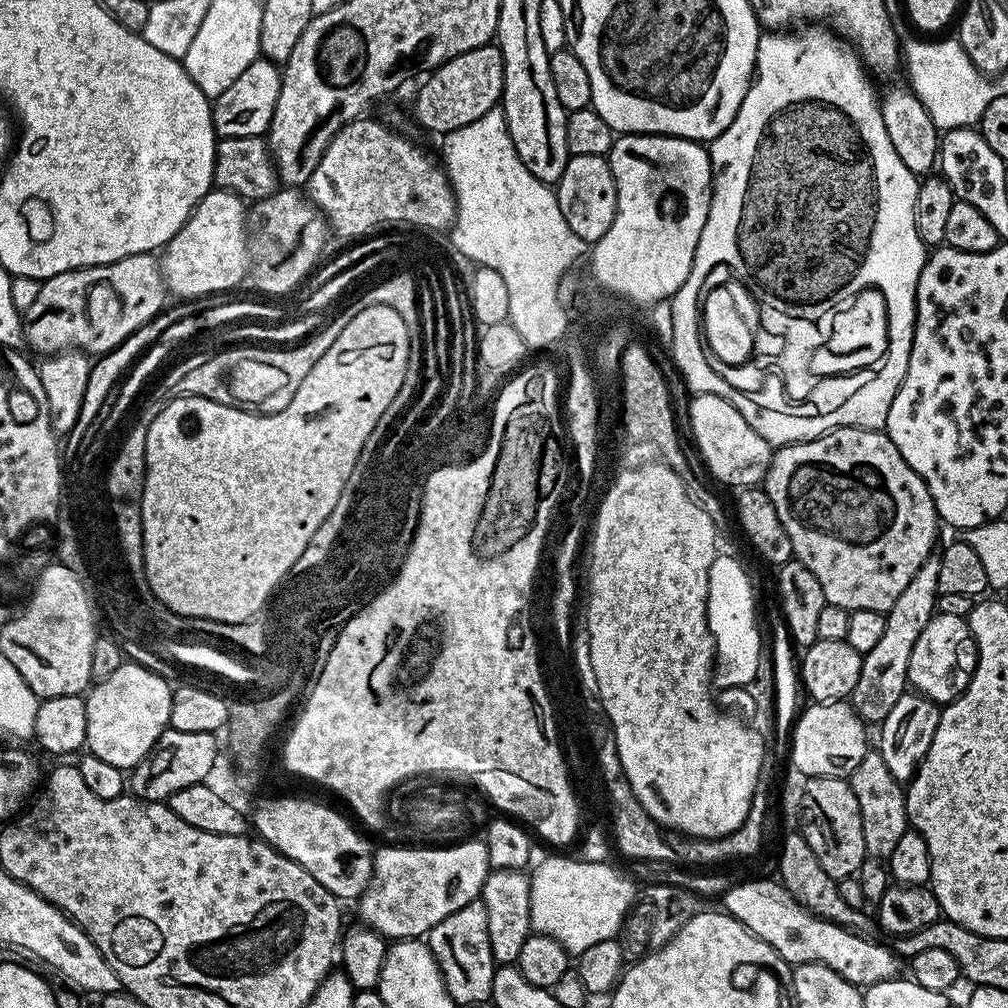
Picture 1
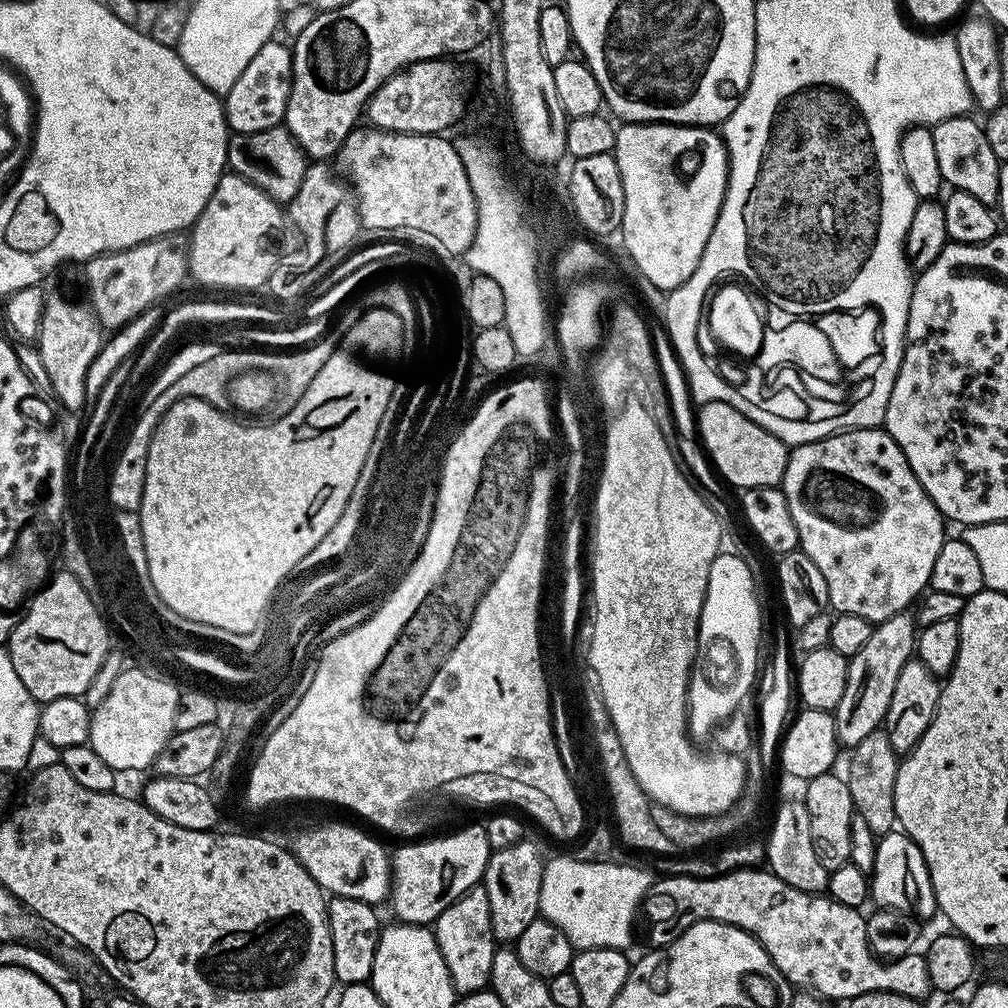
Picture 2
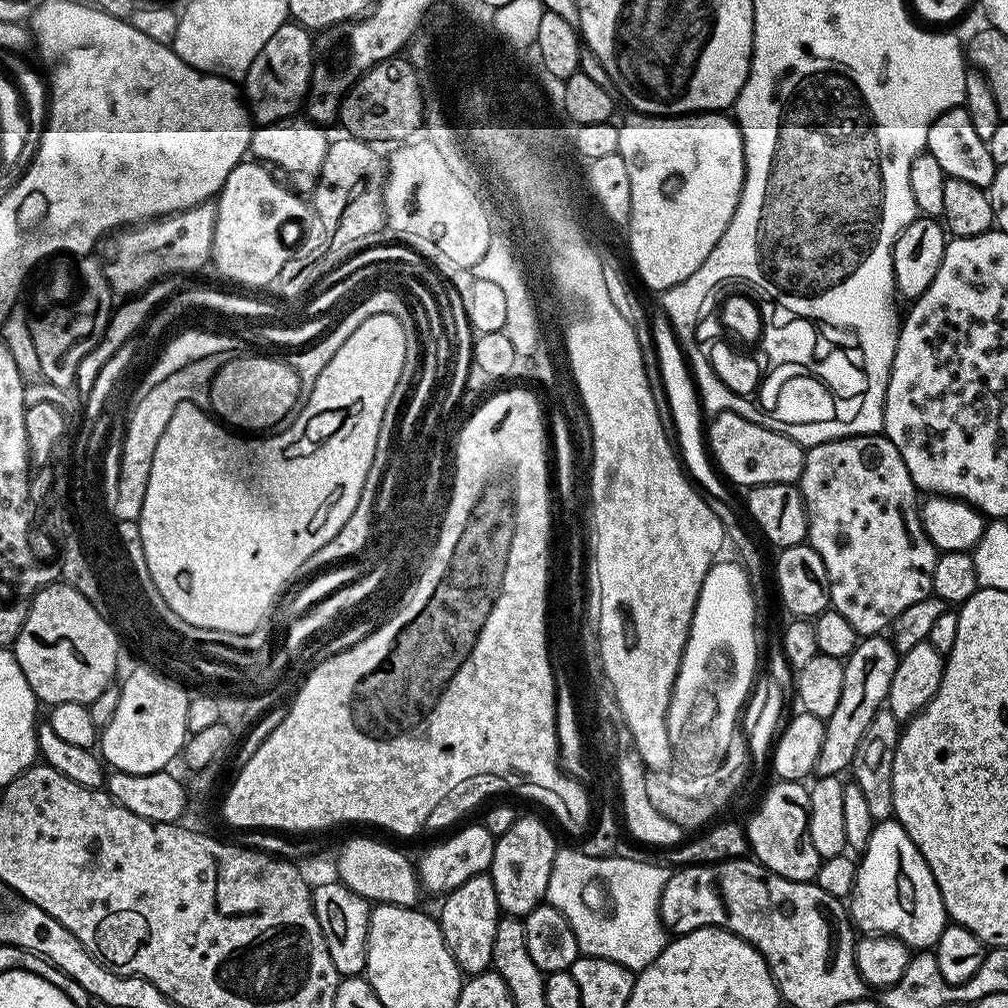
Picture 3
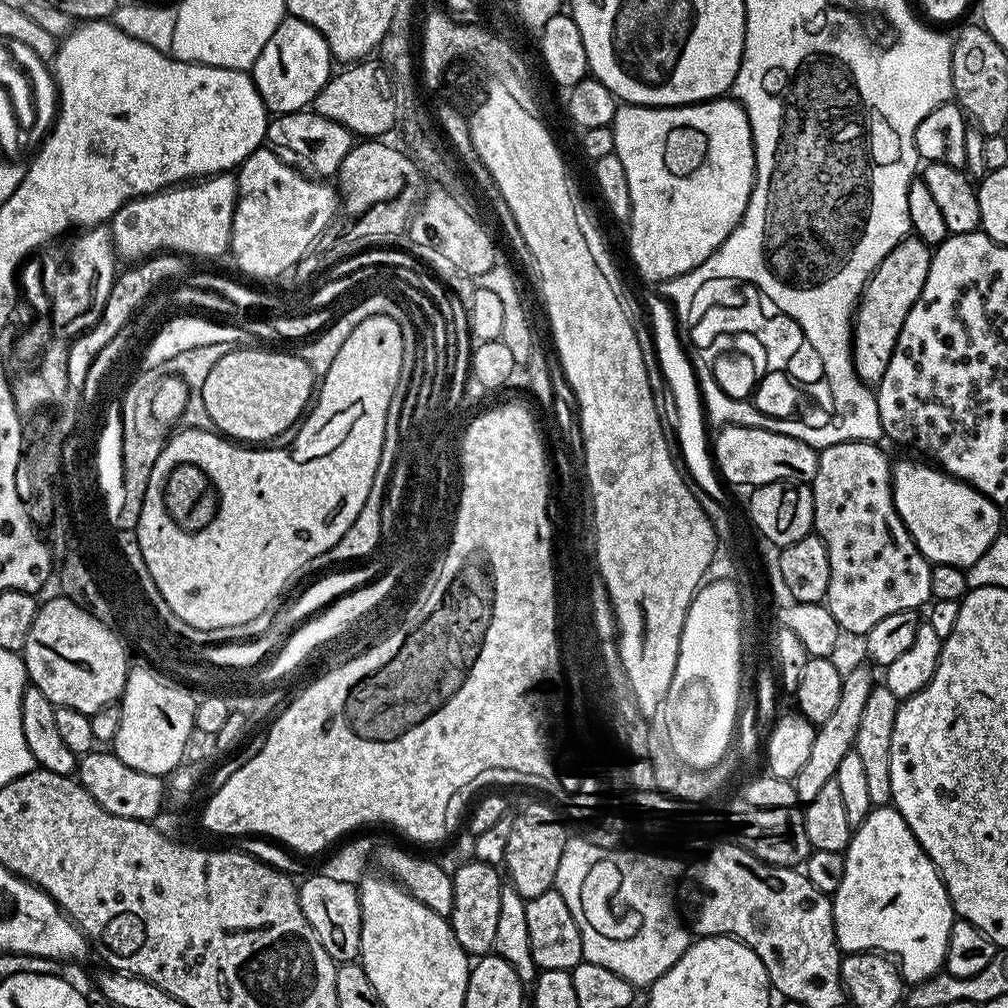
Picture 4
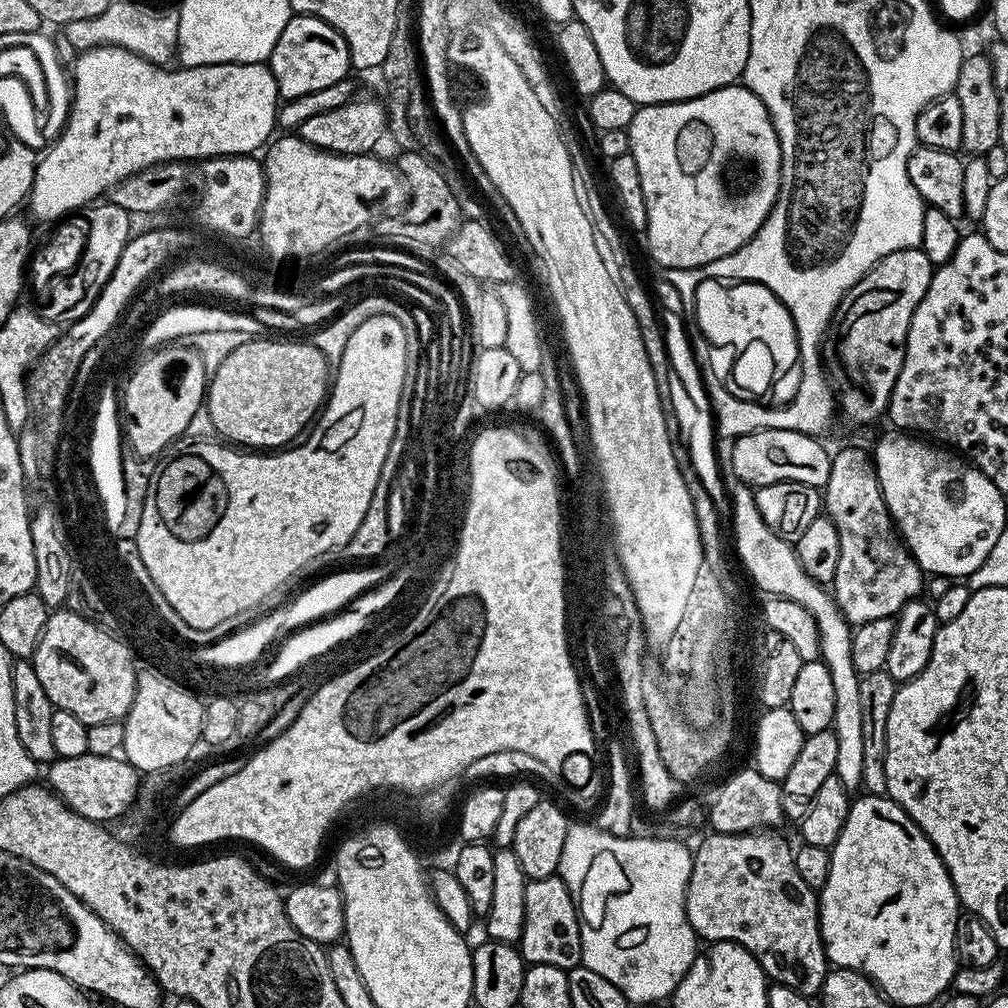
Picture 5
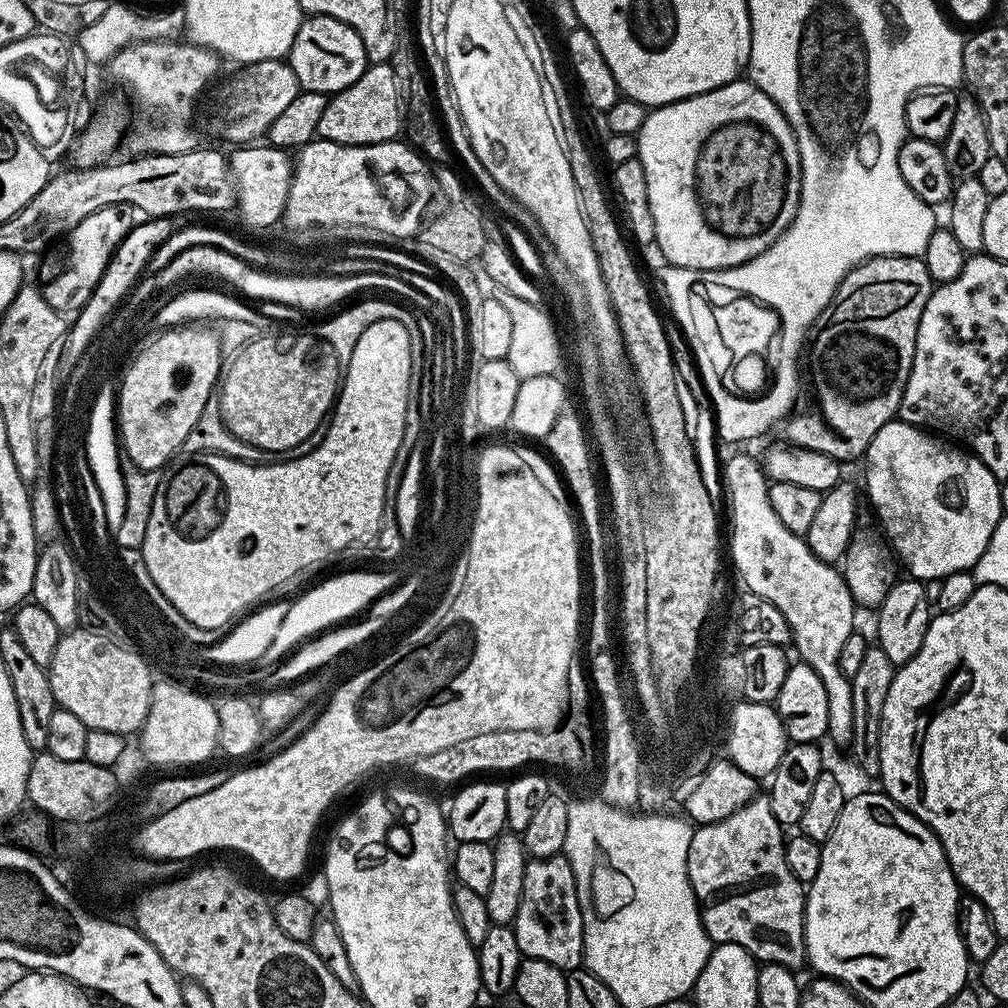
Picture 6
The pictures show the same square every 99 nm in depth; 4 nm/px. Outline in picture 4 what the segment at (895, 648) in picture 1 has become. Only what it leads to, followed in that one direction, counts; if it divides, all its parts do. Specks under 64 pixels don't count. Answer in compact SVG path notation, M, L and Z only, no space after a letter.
M856 668L852 673L844 676L838 707L834 709L834 714L830 714L830 718L826 718L824 724L816 728L814 746L810 746L810 758L806 758L802 770L798 770L798 774L790 781L801 805L814 802L815 796L822 791L822 786L826 786L826 782L836 779L836 771L842 758L846 758L846 754L855 749L858 722L862 722L862 710L866 707L866 700L870 698L873 687L872 676L864 668Z

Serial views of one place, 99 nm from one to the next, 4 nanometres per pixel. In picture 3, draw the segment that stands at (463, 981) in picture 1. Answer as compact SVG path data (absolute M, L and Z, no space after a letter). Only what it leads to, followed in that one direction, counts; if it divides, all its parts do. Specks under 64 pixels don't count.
M481 874L474 878L466 878L462 886L447 893L443 900L438 923L442 930L442 938L461 973L470 977L489 971L494 954L494 930L498 930L498 922L502 915L498 894L494 894L491 875Z

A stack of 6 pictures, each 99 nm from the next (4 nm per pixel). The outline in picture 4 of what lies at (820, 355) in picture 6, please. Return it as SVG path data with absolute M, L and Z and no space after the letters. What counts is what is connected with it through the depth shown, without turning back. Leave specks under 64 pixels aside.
M915 234L909 235L901 240L898 246L894 246L894 250L890 250L890 254L886 254L886 258L882 258L882 262L868 279L864 295L854 314L854 363L856 375L869 386L879 385L888 369L888 360L896 353L896 343L902 334L902 326L906 322L914 302L918 302L918 298L924 293L926 278L930 274L932 265L932 253L933 249L925 240L921 240Z

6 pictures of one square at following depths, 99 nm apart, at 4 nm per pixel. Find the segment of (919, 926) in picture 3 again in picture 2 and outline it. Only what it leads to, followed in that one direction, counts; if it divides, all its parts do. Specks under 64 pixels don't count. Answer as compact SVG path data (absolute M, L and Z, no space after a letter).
M893 830L879 837L876 845L876 857L874 858L874 870L870 874L870 896L873 901L877 900L880 908L893 908L896 912L906 912L910 916L925 918L924 916L936 916L936 895L930 882L928 867L924 861L922 850L902 830Z

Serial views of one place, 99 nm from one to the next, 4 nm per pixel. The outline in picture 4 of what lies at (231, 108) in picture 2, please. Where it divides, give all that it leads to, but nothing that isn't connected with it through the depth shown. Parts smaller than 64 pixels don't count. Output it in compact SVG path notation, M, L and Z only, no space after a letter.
M288 16L262 46L250 75L269 113L302 112L315 101L334 75L334 57L326 38L297 16Z

